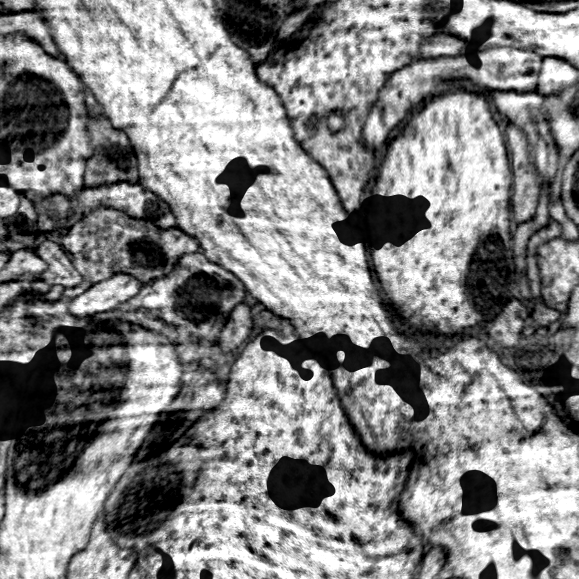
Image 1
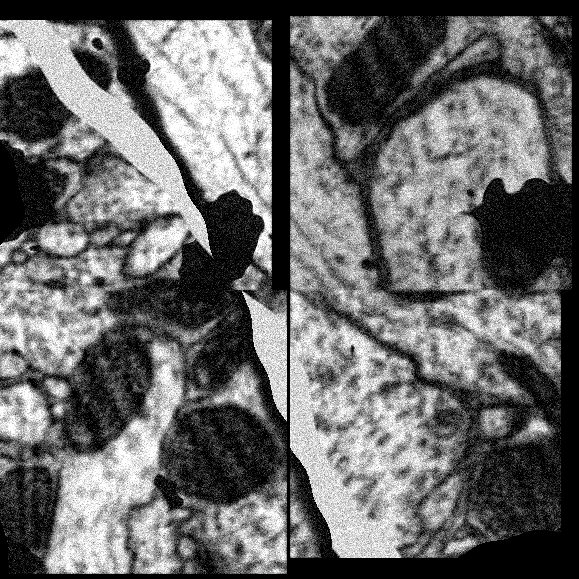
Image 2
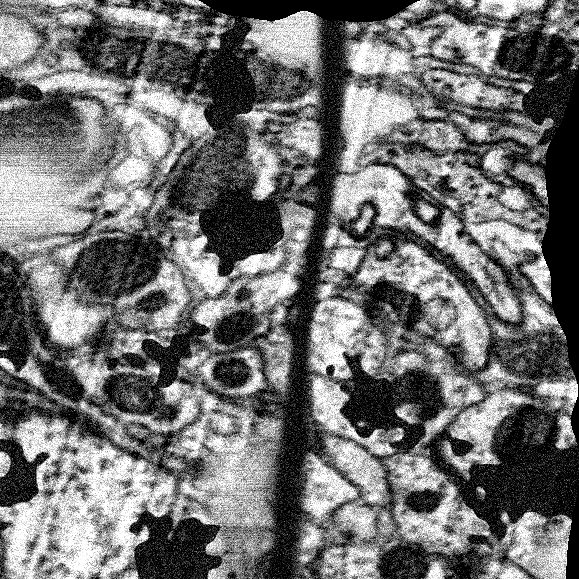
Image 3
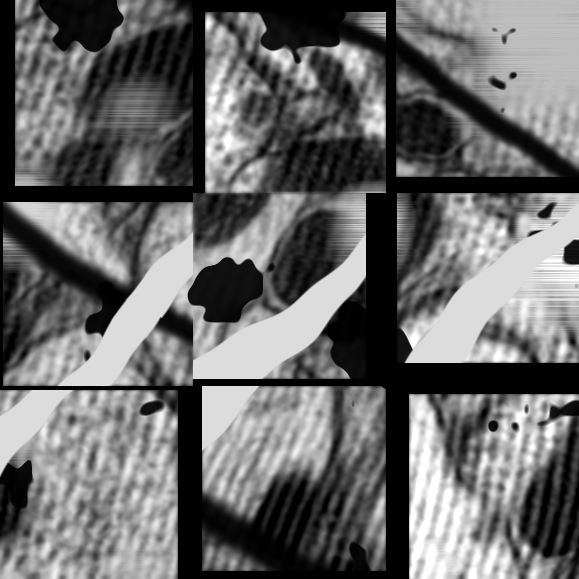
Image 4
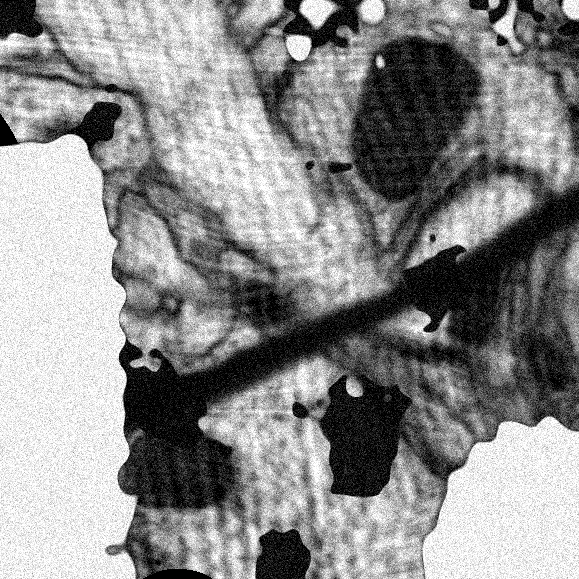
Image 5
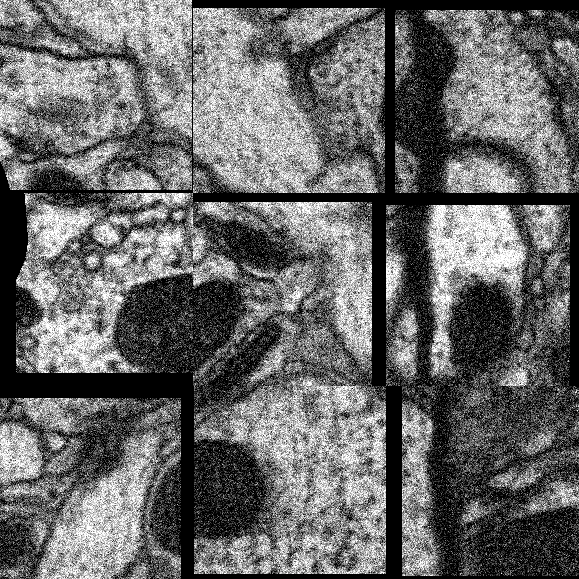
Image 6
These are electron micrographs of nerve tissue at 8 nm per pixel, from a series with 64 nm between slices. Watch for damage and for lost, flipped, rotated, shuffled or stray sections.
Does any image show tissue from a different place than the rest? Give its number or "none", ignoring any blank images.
3

